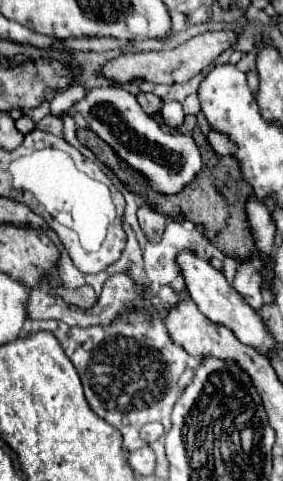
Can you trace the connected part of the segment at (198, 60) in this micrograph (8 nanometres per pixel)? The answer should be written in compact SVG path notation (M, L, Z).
M220 30L220 32L204 32L198 34L194 38L190 38L188 42L180 44L178 48L172 50L160 50L160 52L126 52L122 56L116 56L112 60L108 60L102 68L100 74L106 80L112 80L114 84L128 84L134 78L152 82L152 84L176 84L176 82L186 82L192 76L200 74L210 62L214 62L214 58L218 54L222 54L224 50L230 48L230 44L236 42L236 36L232 32Z

